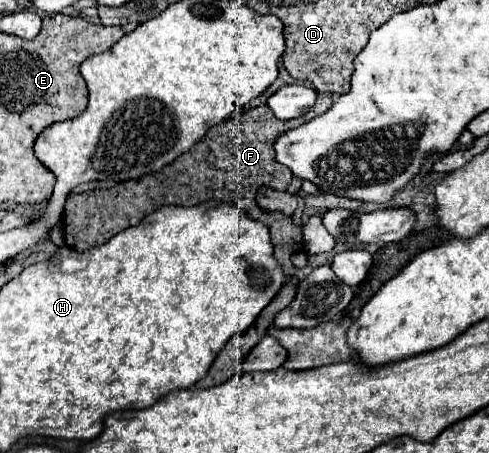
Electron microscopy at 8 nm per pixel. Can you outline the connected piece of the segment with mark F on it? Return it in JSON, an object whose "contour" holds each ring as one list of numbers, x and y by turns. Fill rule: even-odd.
{"contour":[[259,105,227,123,219,123,213,129,209,129,207,135,185,153,185,169,183,169,183,157,179,157,157,173,149,173,139,179,117,183,113,189,95,189,95,191,69,195,65,203,65,213,63,213,63,231,65,231,67,247,75,251,87,251,95,245,101,245,109,237,117,235,119,231,137,225,143,217,161,209,163,205,189,207,203,201,221,201,221,203,237,205,251,219,257,219,263,225,267,225,273,245,303,247,303,249,293,249,293,253,305,251,303,229,295,227,291,217,283,213,265,211,255,203,255,193,261,185,271,189,289,187,289,177,293,175,289,167,275,161,273,143,277,141,279,135,283,135,285,131,301,123,303,123,303,117,281,121,273,115,273,111,269,111,267,105]]}

